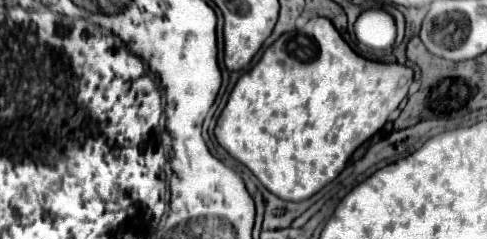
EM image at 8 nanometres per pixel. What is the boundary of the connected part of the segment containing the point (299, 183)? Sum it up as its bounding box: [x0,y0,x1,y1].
[215,18,411,202]

